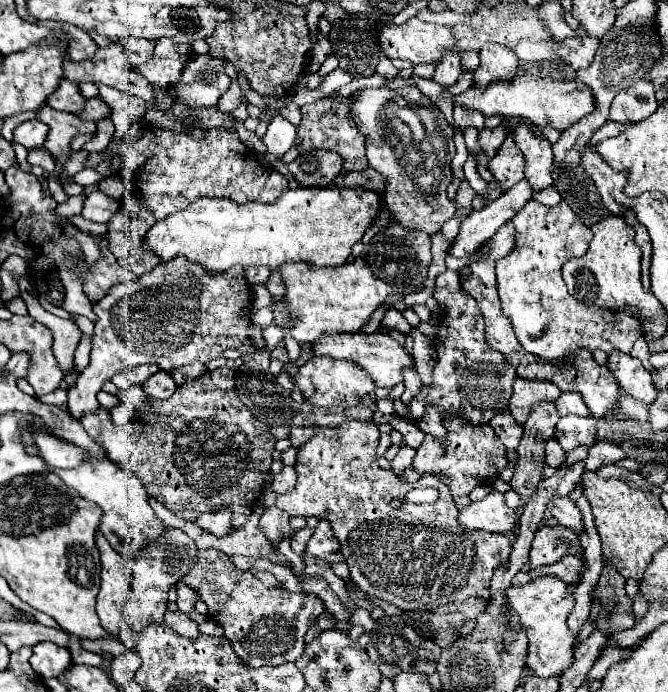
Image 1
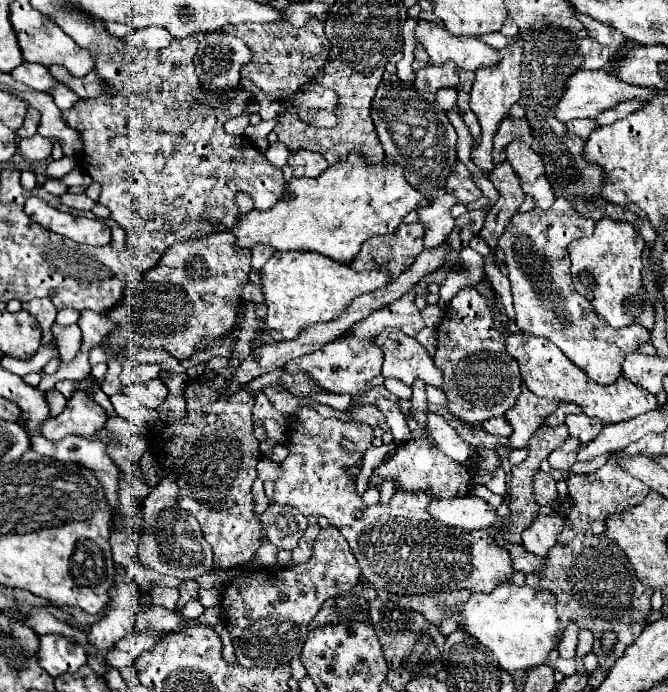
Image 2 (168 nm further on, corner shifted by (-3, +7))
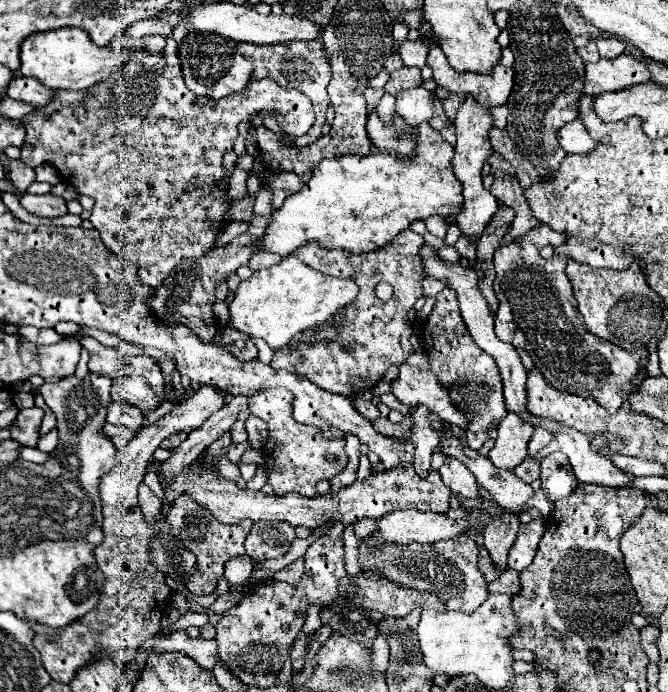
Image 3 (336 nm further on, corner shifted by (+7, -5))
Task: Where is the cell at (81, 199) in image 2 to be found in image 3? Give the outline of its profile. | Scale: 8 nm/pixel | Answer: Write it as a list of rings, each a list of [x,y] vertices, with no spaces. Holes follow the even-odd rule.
[[[24,194],[20,198],[20,204],[30,212],[30,214],[36,214],[36,216],[42,216],[42,218],[60,218],[64,214],[68,214],[68,208],[66,208],[66,200],[64,198],[56,198],[52,194],[44,194],[44,196],[34,196],[34,194]]]

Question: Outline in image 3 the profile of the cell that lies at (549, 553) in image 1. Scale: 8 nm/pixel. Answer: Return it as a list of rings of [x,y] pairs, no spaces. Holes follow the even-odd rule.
[[[542,518],[532,520],[528,524],[522,524],[518,538],[516,538],[514,546],[510,548],[508,568],[516,570],[516,572],[526,570],[536,556],[536,548],[538,548],[542,534],[544,534],[544,520]]]

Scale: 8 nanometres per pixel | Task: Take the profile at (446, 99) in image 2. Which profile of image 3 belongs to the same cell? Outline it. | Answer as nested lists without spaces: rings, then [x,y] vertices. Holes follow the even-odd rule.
[[[430,122],[420,124],[418,134],[418,150],[414,156],[406,160],[398,160],[392,152],[378,152],[368,156],[336,156],[334,160],[322,160],[312,178],[302,186],[300,192],[288,196],[272,216],[266,234],[258,238],[256,250],[262,248],[266,252],[274,252],[280,258],[290,256],[302,244],[322,244],[322,248],[338,248],[348,254],[366,254],[384,248],[398,236],[402,230],[410,226],[412,220],[426,220],[430,216],[456,216],[458,208],[462,208],[462,186],[454,176],[450,162],[454,156],[454,148],[442,140],[438,130],[430,126]]]

